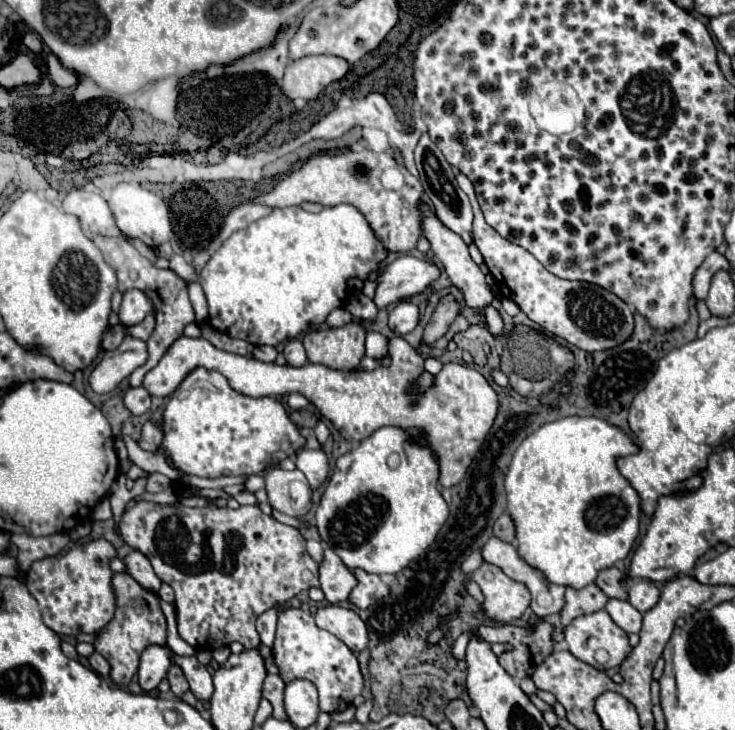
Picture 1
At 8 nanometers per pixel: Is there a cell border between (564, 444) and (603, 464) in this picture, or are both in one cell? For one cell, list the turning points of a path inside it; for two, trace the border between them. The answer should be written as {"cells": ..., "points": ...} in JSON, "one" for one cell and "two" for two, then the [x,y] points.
{"cells":"one","points":[[573,458]]}

